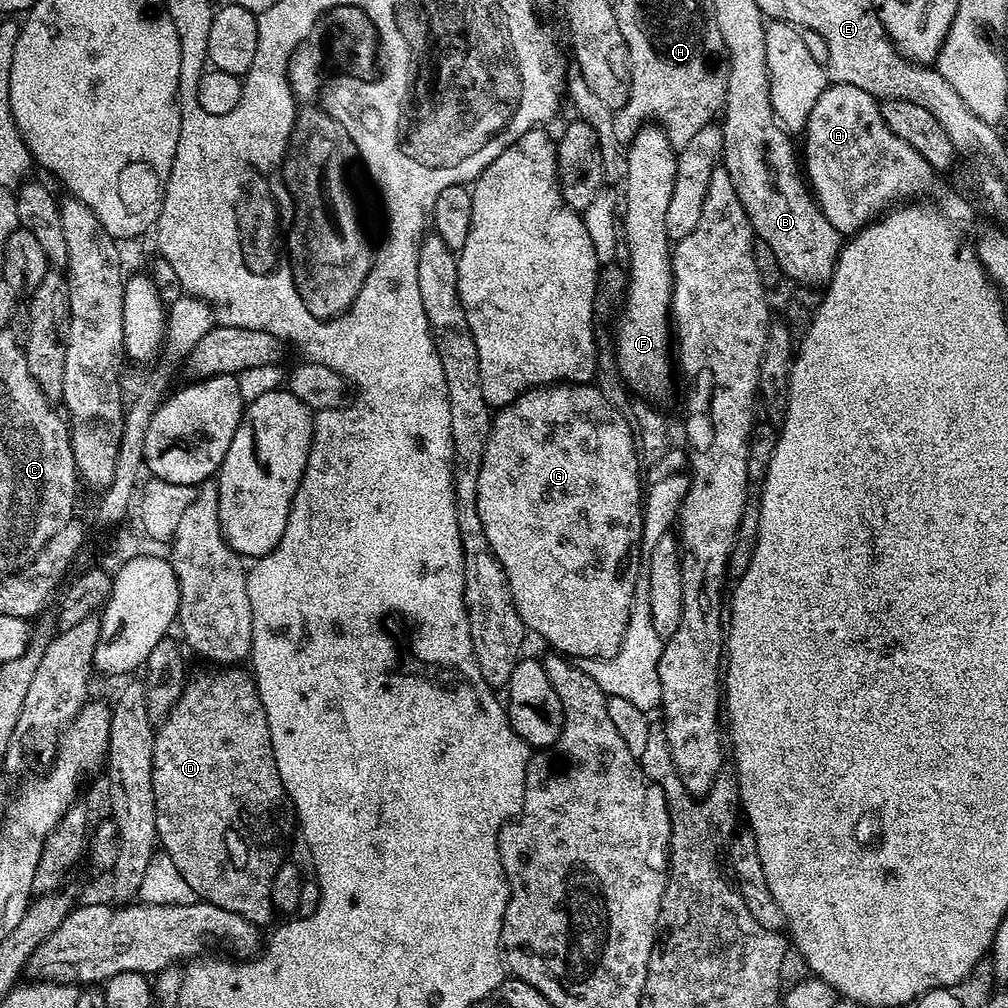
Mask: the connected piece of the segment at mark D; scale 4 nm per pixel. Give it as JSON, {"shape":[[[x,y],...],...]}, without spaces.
{"shape":[[[216,666],[213,672],[200,672],[185,683],[178,702],[170,710],[166,719],[159,721],[155,729],[154,758],[152,759],[152,785],[154,786],[154,810],[156,811],[156,838],[163,855],[178,866],[178,874],[186,878],[190,890],[205,904],[222,906],[222,910],[230,910],[230,914],[238,914],[252,924],[265,926],[274,917],[272,906],[272,883],[274,874],[286,863],[284,847],[288,844],[288,816],[284,813],[286,793],[284,783],[278,774],[278,766],[272,749],[270,726],[266,718],[266,710],[262,706],[262,698],[256,689],[256,681],[251,671],[240,666]]]}

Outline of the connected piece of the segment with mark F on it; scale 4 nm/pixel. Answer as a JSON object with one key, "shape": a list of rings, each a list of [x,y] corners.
{"shape":[[[645,126],[636,131],[636,136],[632,143],[627,145],[628,169],[624,176],[624,200],[622,196],[622,240],[628,243],[628,256],[626,255],[628,283],[622,292],[624,298],[624,309],[620,312],[620,321],[616,324],[616,364],[620,367],[620,376],[644,398],[650,396],[664,396],[672,388],[672,368],[674,372],[674,360],[670,355],[670,309],[672,306],[672,258],[670,255],[670,241],[666,234],[666,206],[670,202],[670,194],[674,190],[674,174],[676,173],[676,152],[671,142],[666,138],[663,128],[659,126]]]}

